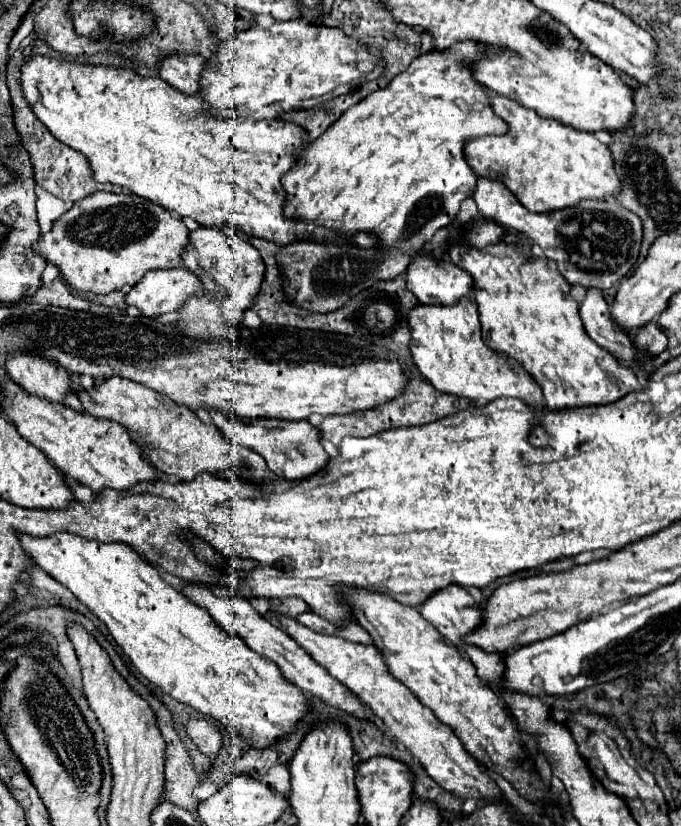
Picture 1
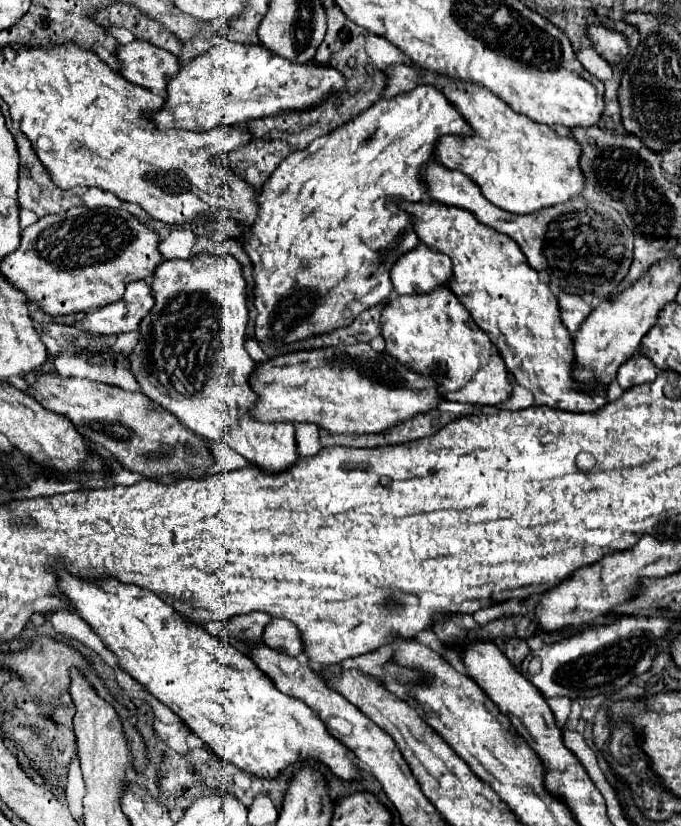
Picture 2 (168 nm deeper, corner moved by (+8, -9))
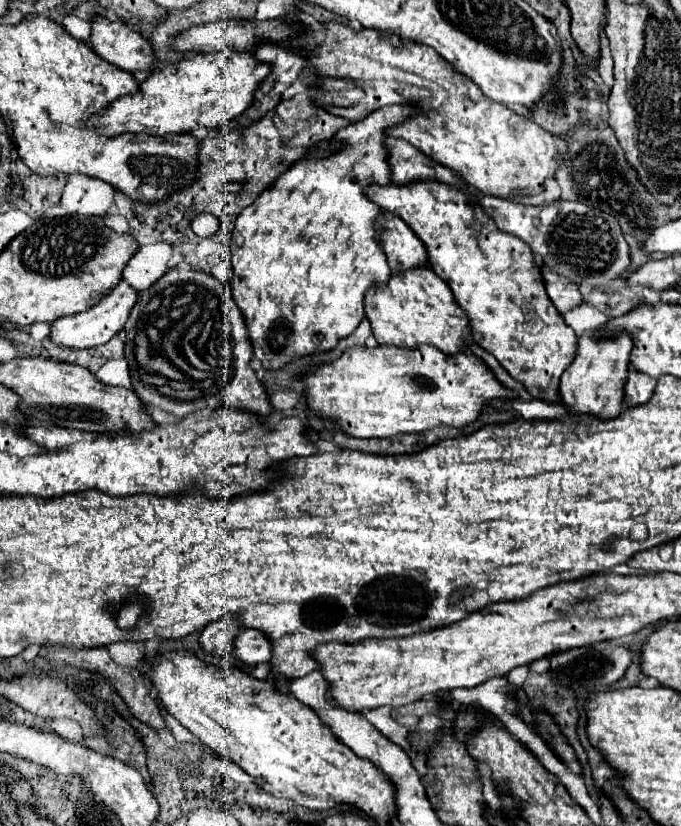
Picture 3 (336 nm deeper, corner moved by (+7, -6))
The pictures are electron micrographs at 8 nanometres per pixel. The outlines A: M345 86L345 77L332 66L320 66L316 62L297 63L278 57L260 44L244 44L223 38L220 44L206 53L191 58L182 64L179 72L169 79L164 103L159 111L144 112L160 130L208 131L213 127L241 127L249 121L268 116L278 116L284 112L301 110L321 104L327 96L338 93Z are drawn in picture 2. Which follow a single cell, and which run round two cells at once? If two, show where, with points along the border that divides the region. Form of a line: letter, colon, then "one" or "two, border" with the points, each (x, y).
A: one

